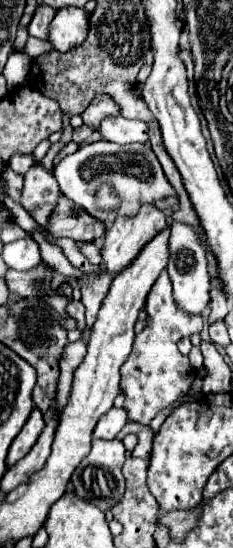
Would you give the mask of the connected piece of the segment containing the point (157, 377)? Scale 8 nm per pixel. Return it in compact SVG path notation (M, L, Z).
M163 272L153 284L147 296L145 312L147 312L147 326L143 328L143 332L135 336L133 350L121 368L121 390L127 396L123 408L127 410L129 420L147 426L163 408L167 408L169 404L187 394L195 378L195 368L189 364L189 358L185 358L177 350L177 342L185 336L199 334L203 322L201 316L187 316L179 312L179 308L175 308L167 272Z

